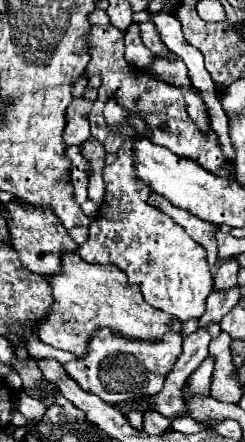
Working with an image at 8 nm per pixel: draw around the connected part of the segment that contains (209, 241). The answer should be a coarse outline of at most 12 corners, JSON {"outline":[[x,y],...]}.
{"outline":[[153,193],[151,205],[167,213],[207,249],[209,267],[217,265],[217,225],[171,205]]}

